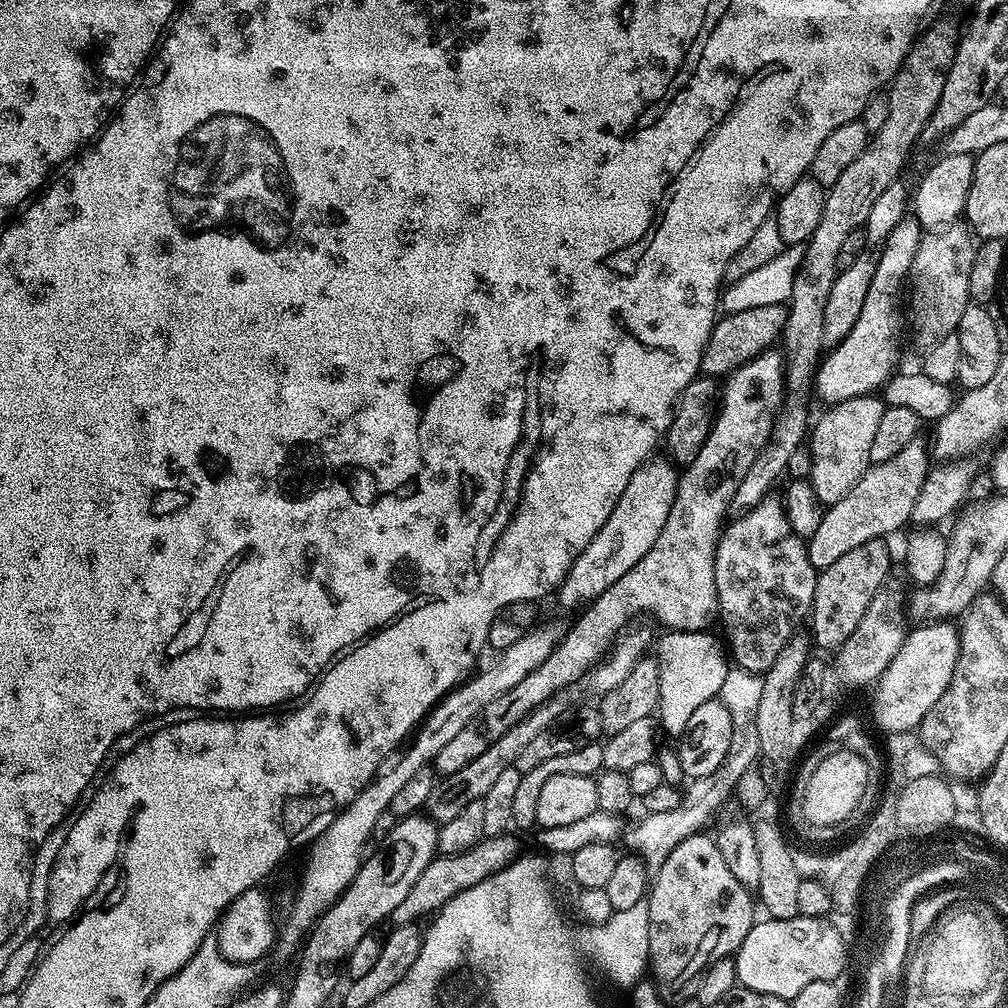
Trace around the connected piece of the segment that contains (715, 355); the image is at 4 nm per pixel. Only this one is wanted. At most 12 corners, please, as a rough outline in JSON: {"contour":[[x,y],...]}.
{"contour":[[787,303],[721,315],[700,372],[724,378],[781,339]]}

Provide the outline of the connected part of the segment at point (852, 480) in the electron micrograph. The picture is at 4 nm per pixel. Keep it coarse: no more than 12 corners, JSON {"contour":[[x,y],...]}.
{"contour":[[837,400],[810,432],[821,504],[846,498],[870,467],[886,405]]}

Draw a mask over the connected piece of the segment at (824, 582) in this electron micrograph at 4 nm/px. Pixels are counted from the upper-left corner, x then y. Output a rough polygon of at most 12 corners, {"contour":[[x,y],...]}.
{"contour":[[884,538],[817,575],[815,647],[841,648],[892,568]]}

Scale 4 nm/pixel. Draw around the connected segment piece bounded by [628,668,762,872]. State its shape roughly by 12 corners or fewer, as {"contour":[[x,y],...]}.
{"contour":[[729,669],[718,697],[733,723],[722,765],[691,779],[676,808],[629,829],[659,871],[697,835],[759,759],[762,678]]}

